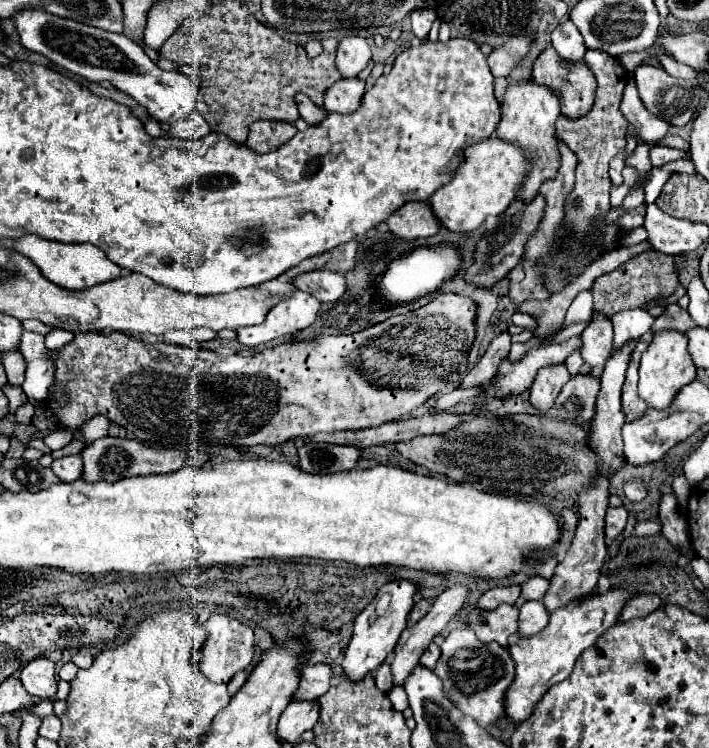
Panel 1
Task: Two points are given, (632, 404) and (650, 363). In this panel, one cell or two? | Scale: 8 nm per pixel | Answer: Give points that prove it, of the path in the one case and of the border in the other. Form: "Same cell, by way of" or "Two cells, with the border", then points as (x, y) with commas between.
Two cells, with the border (648, 407), (648, 404), (638, 395), (638, 384), (640, 359), (643, 355), (643, 352), (645, 352), (645, 350), (649, 348), (649, 340)

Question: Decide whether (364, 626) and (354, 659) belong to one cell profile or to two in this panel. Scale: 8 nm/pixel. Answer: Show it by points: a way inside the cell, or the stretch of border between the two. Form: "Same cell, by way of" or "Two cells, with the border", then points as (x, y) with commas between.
Same cell, by way of (360, 656)

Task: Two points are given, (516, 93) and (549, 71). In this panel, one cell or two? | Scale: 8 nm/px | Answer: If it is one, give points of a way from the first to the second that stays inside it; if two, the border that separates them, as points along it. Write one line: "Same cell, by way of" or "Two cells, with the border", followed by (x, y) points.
Two cells, with the border (531, 78), (539, 84), (549, 86), (558, 94), (562, 116)

